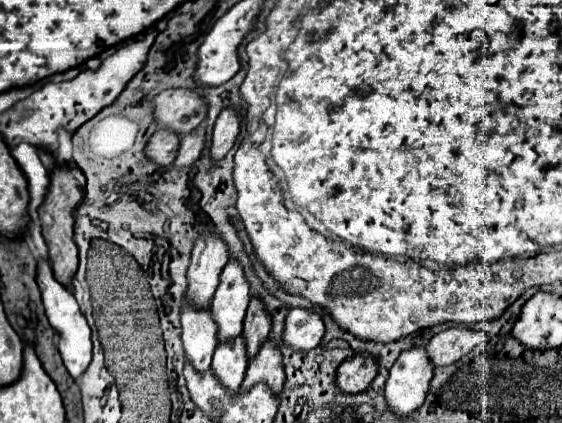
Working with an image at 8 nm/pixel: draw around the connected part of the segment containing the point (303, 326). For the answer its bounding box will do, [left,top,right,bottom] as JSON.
[283,308,325,350]

